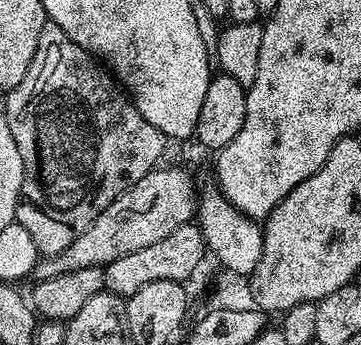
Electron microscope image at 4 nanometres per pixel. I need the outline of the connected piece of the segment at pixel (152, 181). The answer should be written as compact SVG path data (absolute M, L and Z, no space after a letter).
M167 166L150 170L137 184L133 184L69 248L59 254L40 257L35 266L33 278L35 282L49 280L53 276L65 276L78 272L81 268L94 266L106 267L113 260L121 260L121 256L129 256L129 252L137 252L149 244L157 244L157 240L165 240L169 232L177 232L177 228L188 225L196 217L197 189L191 174L179 166Z

